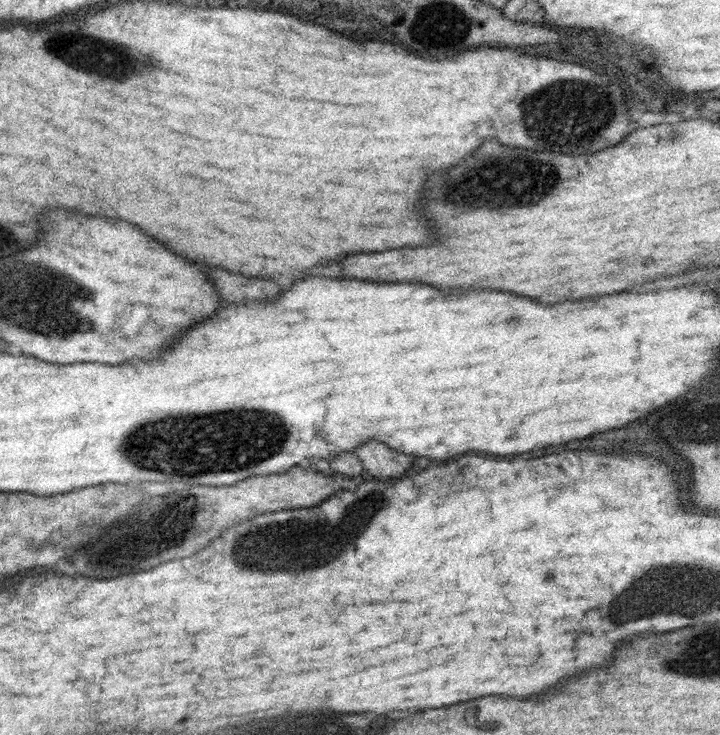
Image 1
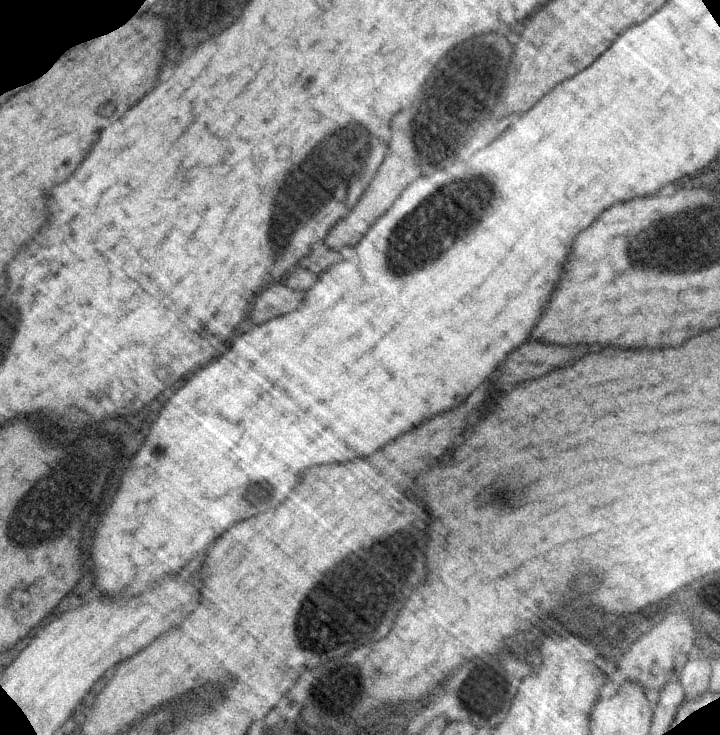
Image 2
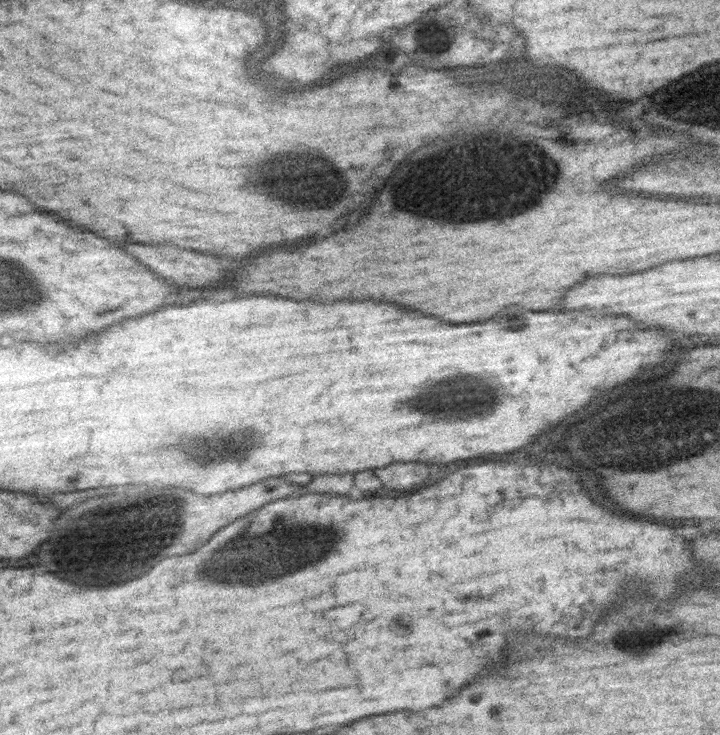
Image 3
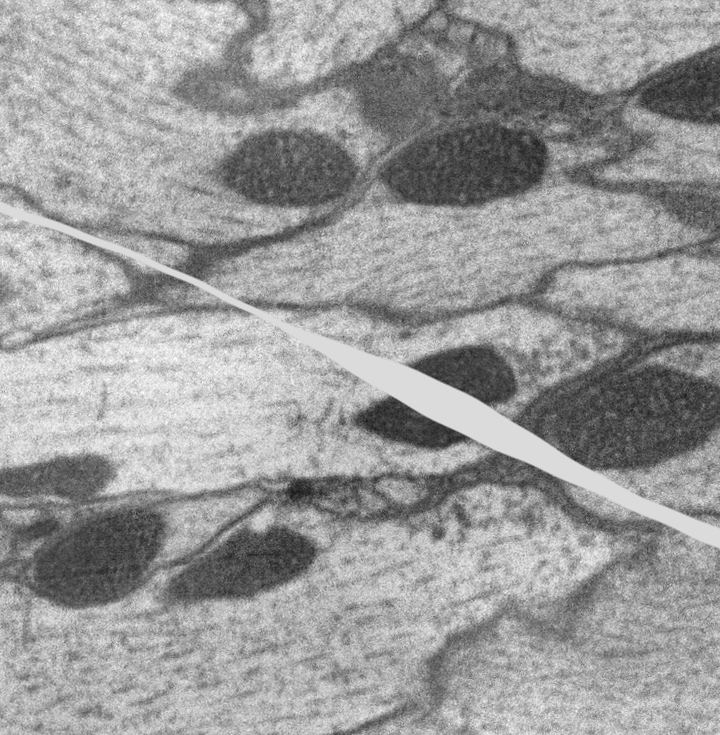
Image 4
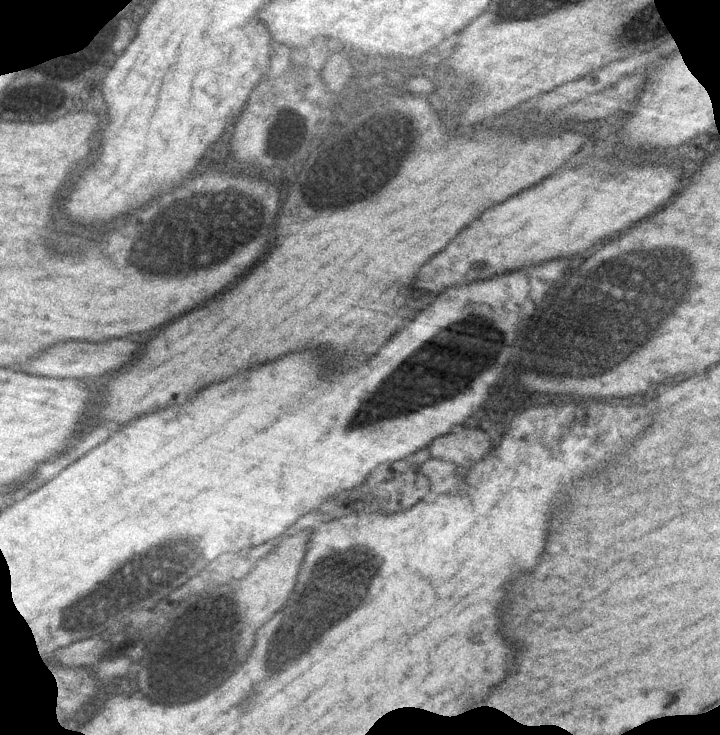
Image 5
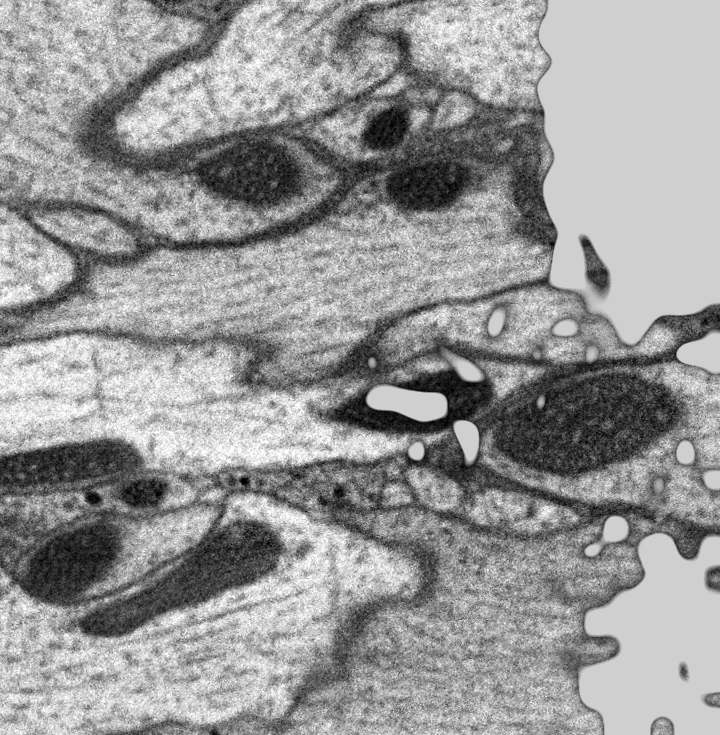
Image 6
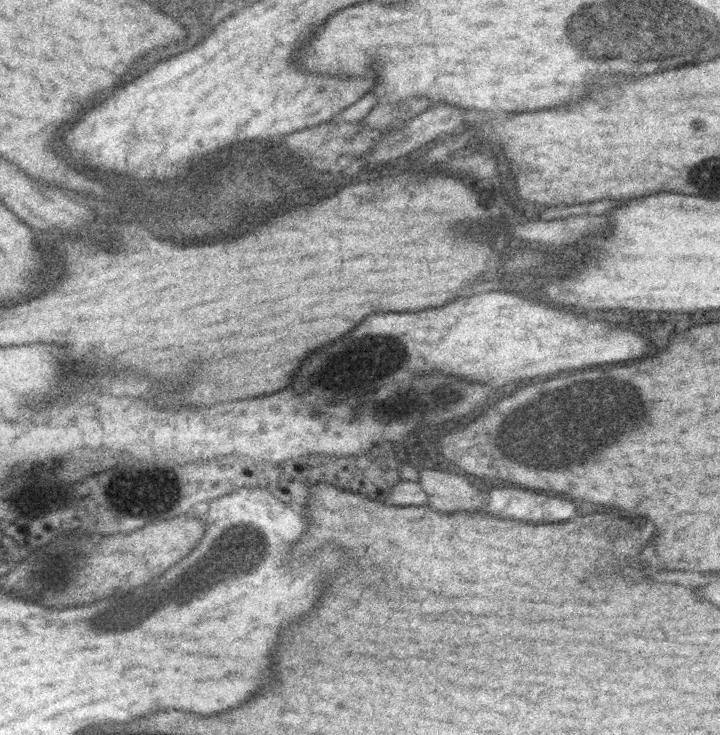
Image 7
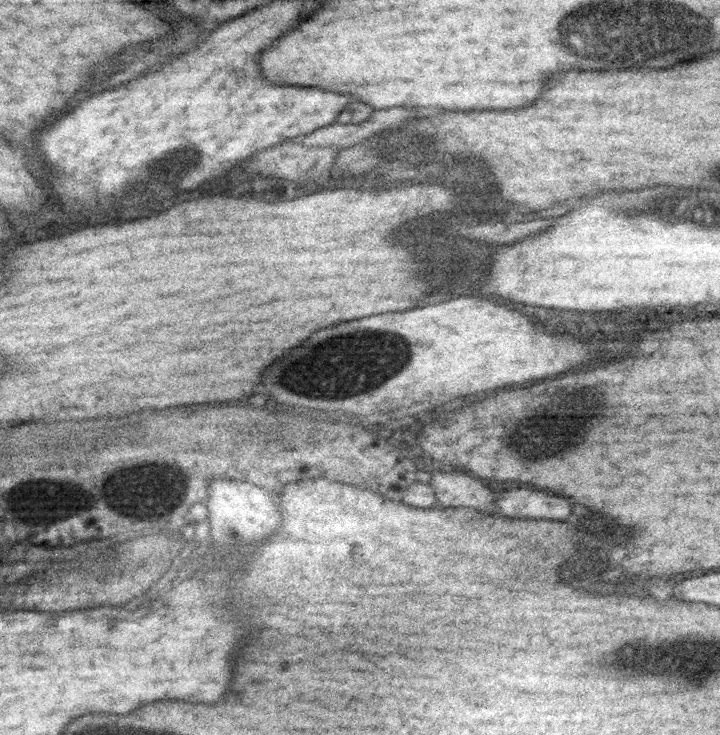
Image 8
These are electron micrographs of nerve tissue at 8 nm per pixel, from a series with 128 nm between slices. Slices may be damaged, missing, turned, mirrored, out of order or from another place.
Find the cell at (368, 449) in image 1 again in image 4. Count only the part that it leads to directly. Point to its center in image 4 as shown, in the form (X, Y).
(400, 492)

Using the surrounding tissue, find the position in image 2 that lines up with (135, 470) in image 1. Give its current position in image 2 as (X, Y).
(490, 157)

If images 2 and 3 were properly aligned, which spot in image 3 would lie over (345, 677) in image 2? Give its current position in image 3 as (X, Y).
(545, 119)

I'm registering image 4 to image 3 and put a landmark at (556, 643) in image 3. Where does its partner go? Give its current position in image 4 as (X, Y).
(549, 659)

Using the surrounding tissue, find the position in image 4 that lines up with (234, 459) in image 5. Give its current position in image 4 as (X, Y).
(206, 399)

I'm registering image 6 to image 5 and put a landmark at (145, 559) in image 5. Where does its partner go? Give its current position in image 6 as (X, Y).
(84, 449)

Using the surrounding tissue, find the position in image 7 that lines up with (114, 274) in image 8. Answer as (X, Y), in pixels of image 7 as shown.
(114, 274)

